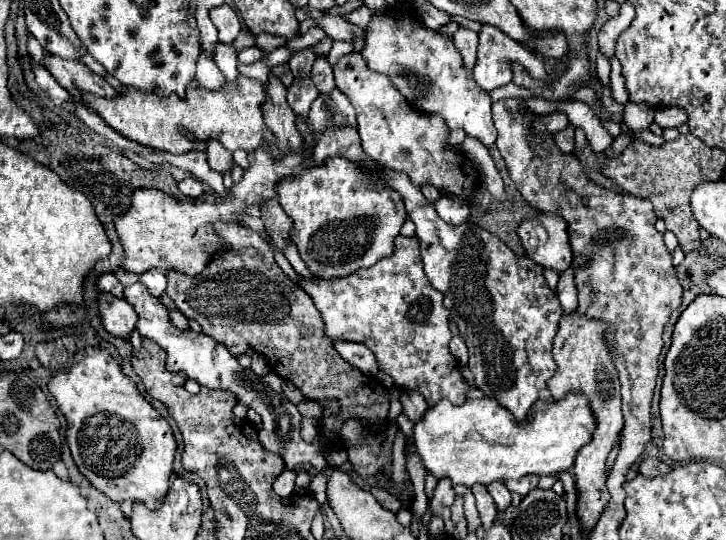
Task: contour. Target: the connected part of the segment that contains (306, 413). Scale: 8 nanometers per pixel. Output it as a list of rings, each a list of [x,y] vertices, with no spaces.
[[[303,399],[303,401],[297,405],[297,409],[299,409],[299,413],[301,413],[303,417],[311,417],[311,419],[321,417],[321,407],[319,407],[319,403],[317,403],[317,401]]]

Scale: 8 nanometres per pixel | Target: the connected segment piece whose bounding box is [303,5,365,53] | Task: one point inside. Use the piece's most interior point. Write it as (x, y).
(333, 25)

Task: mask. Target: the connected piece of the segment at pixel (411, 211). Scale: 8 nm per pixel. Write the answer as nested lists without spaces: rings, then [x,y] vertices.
[[[341,127],[341,131],[323,131],[319,135],[319,141],[315,145],[315,163],[321,165],[329,157],[345,157],[351,163],[357,163],[359,169],[365,169],[367,175],[371,175],[375,181],[383,183],[383,187],[397,191],[403,201],[409,219],[415,223],[415,235],[421,243],[421,259],[423,269],[433,287],[443,291],[445,301],[443,305],[451,311],[451,321],[457,323],[461,337],[465,339],[469,347],[469,369],[475,375],[475,385],[481,389],[487,397],[495,397],[505,409],[509,409],[515,419],[523,421],[527,417],[529,407],[539,399],[537,387],[547,387],[547,379],[551,379],[557,365],[553,363],[553,337],[557,335],[559,321],[563,315],[563,307],[559,305],[559,299],[555,291],[547,285],[543,277],[543,267],[533,263],[529,257],[515,255],[503,241],[499,241],[489,231],[477,227],[475,223],[459,223],[449,225],[445,223],[433,205],[423,197],[419,187],[413,187],[407,175],[399,171],[389,171],[369,159],[365,151],[361,151],[361,139],[357,135],[355,127]]]

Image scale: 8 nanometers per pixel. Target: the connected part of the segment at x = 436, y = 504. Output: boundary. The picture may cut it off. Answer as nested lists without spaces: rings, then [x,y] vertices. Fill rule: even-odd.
[[[439,479],[437,481],[437,487],[435,487],[435,493],[429,501],[429,513],[431,515],[449,515],[451,511],[451,505],[455,501],[455,491],[453,491],[453,485],[449,483],[449,479]]]

